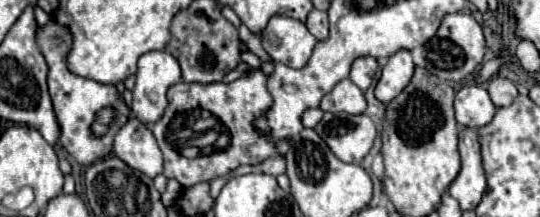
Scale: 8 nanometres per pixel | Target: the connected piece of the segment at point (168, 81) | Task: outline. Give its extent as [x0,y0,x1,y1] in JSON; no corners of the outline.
[132,52,180,126]

